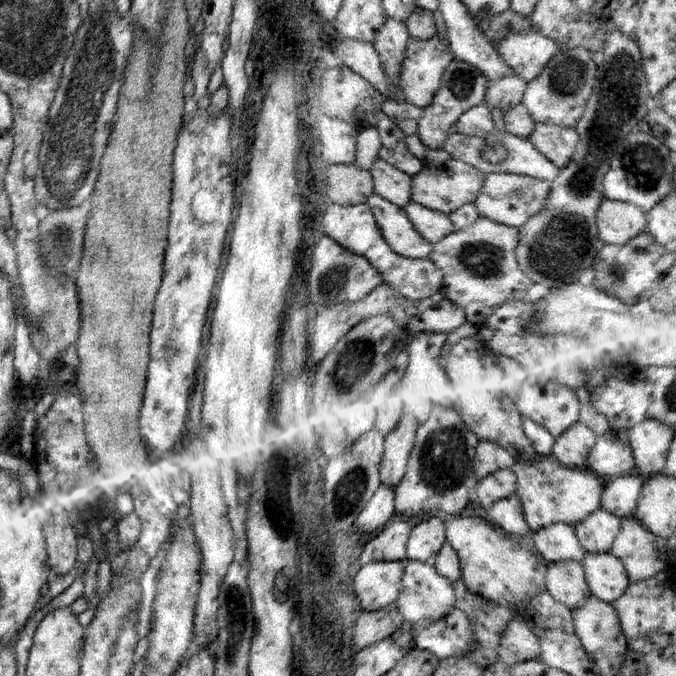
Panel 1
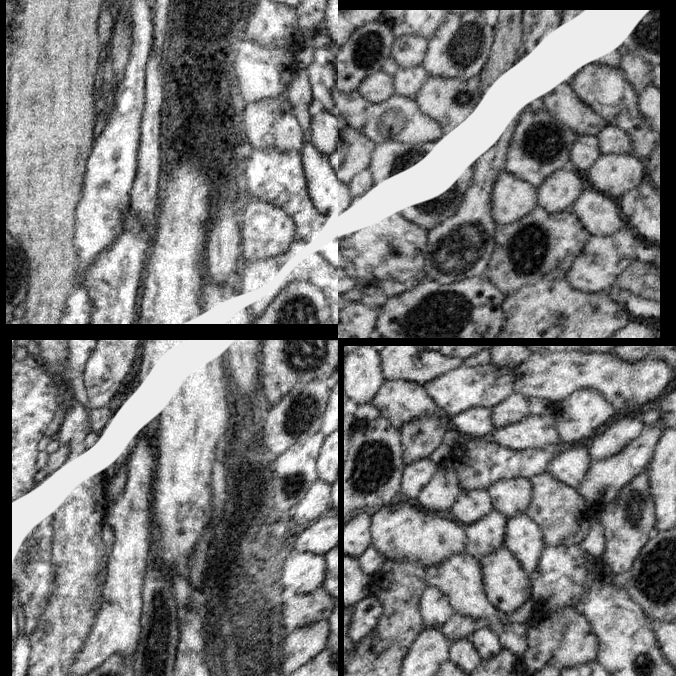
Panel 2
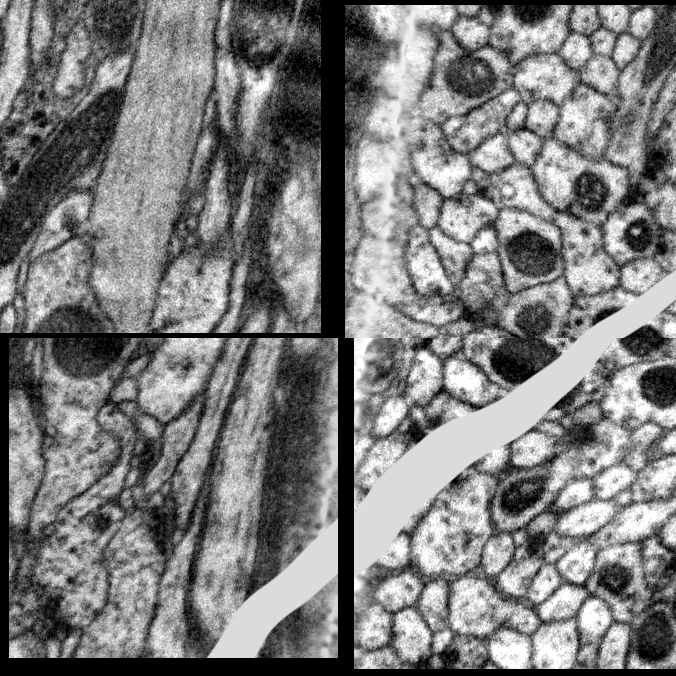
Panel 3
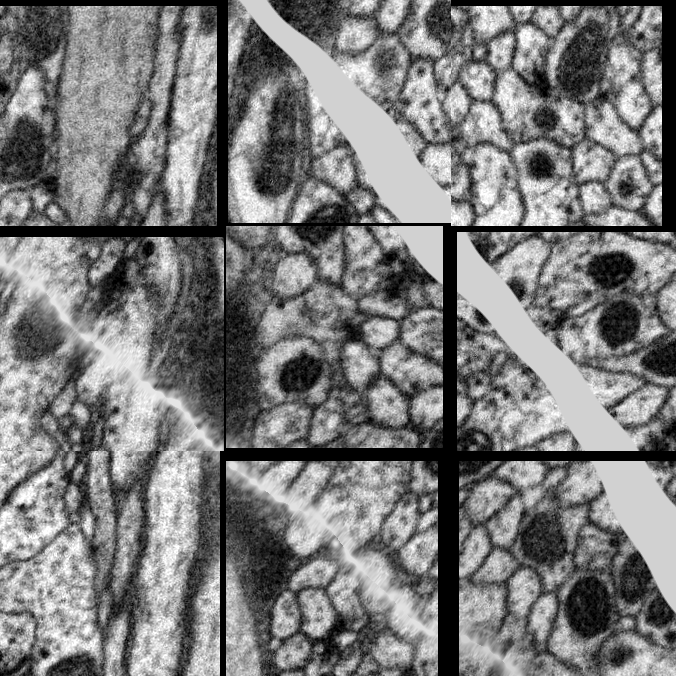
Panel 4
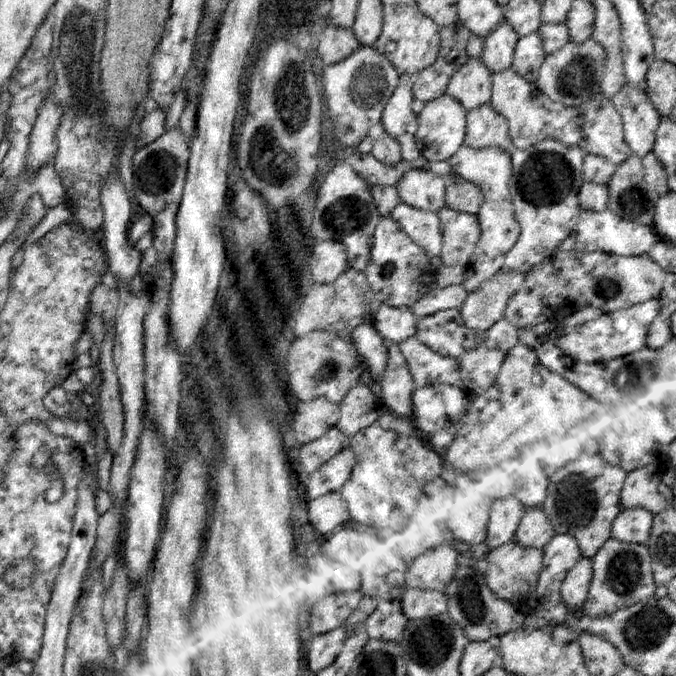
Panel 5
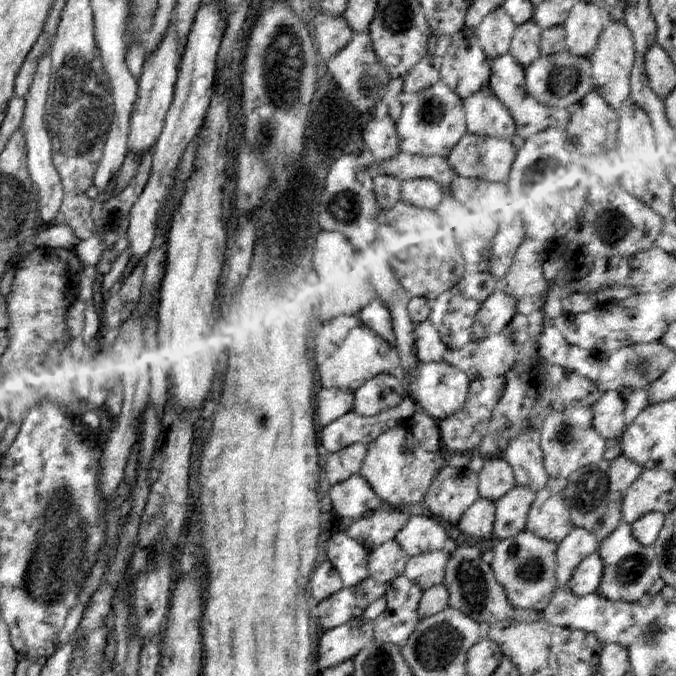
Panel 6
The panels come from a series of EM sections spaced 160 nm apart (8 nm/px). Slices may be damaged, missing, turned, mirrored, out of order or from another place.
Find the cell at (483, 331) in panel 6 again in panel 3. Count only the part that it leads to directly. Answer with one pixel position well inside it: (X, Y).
(536, 315)

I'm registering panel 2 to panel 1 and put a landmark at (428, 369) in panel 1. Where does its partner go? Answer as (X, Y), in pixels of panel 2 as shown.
(369, 374)

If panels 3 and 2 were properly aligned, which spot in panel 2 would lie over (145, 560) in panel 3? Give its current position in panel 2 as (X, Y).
(96, 542)

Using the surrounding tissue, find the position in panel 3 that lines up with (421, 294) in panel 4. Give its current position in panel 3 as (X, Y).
(480, 314)

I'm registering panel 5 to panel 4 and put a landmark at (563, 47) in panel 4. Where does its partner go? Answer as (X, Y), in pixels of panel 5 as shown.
(566, 58)

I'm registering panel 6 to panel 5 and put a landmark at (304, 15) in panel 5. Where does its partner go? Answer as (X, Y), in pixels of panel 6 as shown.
(301, 14)

